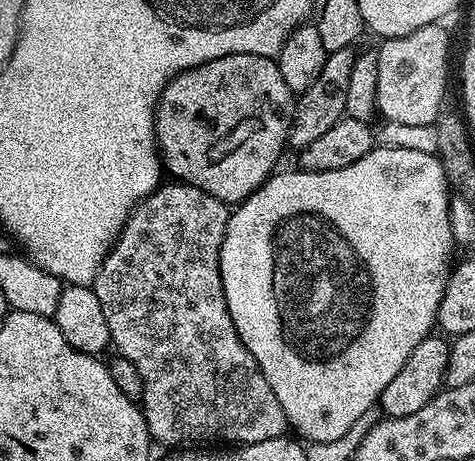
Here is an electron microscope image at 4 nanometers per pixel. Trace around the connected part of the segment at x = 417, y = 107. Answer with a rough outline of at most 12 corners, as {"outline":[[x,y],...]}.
{"outline":[[439,22],[378,43],[377,110],[429,125],[451,38]]}

